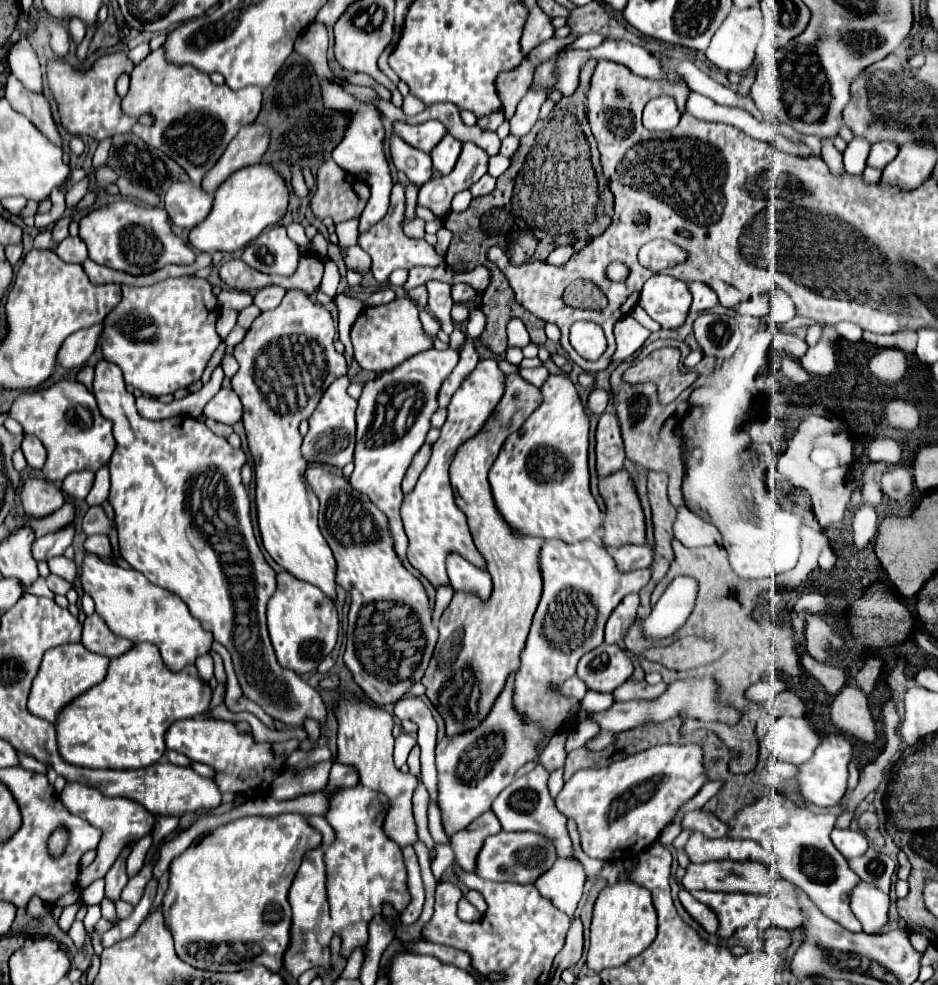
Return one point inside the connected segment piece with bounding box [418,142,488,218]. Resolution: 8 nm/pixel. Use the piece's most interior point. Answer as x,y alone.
436,194

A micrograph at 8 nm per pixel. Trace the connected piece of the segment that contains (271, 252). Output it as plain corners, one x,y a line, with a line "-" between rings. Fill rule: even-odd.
272,226
246,246
242,260
258,272
282,274
282,270
286,270
282,276
290,276
298,266
298,256
298,246
286,236
286,228
-
260,250
266,252
260,254

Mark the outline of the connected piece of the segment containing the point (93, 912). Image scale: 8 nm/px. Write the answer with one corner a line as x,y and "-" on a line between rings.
92,904
88,906
88,912
86,912
86,918
84,918
84,926
88,928
88,932
92,932
94,924
102,918
102,912
100,912
100,906
98,904

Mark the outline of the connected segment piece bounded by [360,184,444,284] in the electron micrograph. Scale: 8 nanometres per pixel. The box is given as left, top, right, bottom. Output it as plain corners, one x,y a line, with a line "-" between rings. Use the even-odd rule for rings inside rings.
394,184
392,186
392,194
390,194
390,210
386,212
386,218
382,218
382,222
374,224
368,232
364,232
360,236
360,246
370,254
370,258
372,258
372,274
374,274
374,278
380,284
388,282
390,272
396,270
396,268
410,270
414,266
408,266
408,264
440,266
444,262
444,258
438,256
434,246
430,246
426,240
414,240
414,238
404,236
404,232
400,228
402,216
404,216
404,186
402,184

